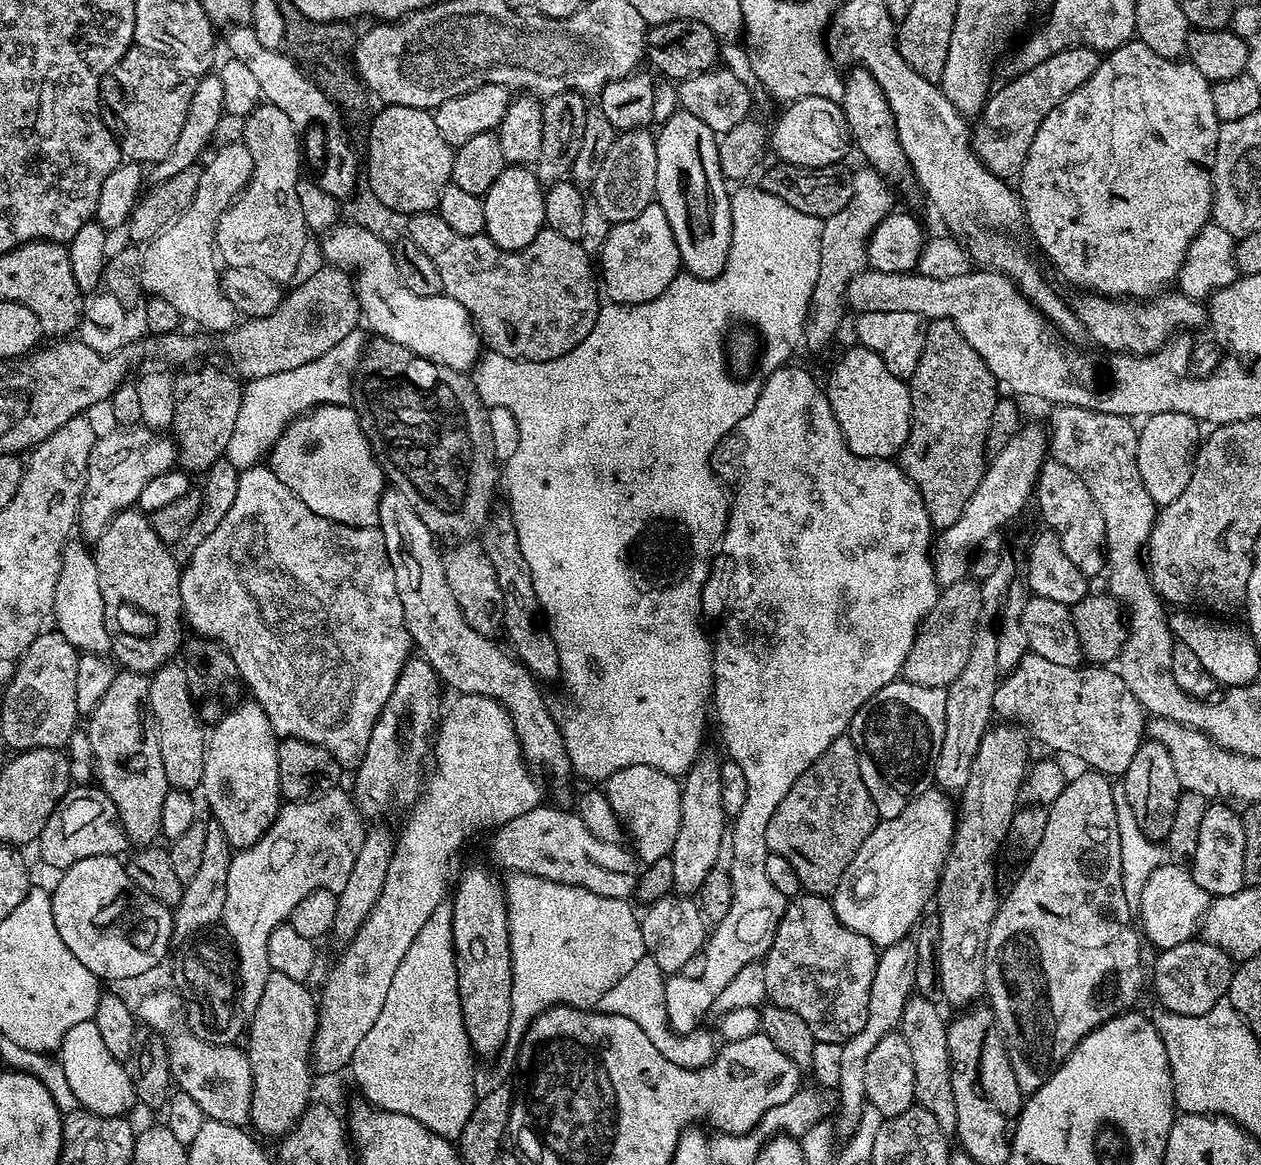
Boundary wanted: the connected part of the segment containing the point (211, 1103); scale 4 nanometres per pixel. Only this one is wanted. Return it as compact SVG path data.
M175 991L152 992L149 996L141 998L140 1005L137 1003L134 1011L137 1021L156 1031L167 1044L169 1070L172 1072L172 1080L178 1085L179 1091L190 1094L190 1098L194 1098L194 1102L202 1106L207 1119L244 1128L252 1119L252 1075L247 1051L243 1047L236 1048L237 1046L232 1044L211 1044L193 1034L184 1014L184 1004Z

